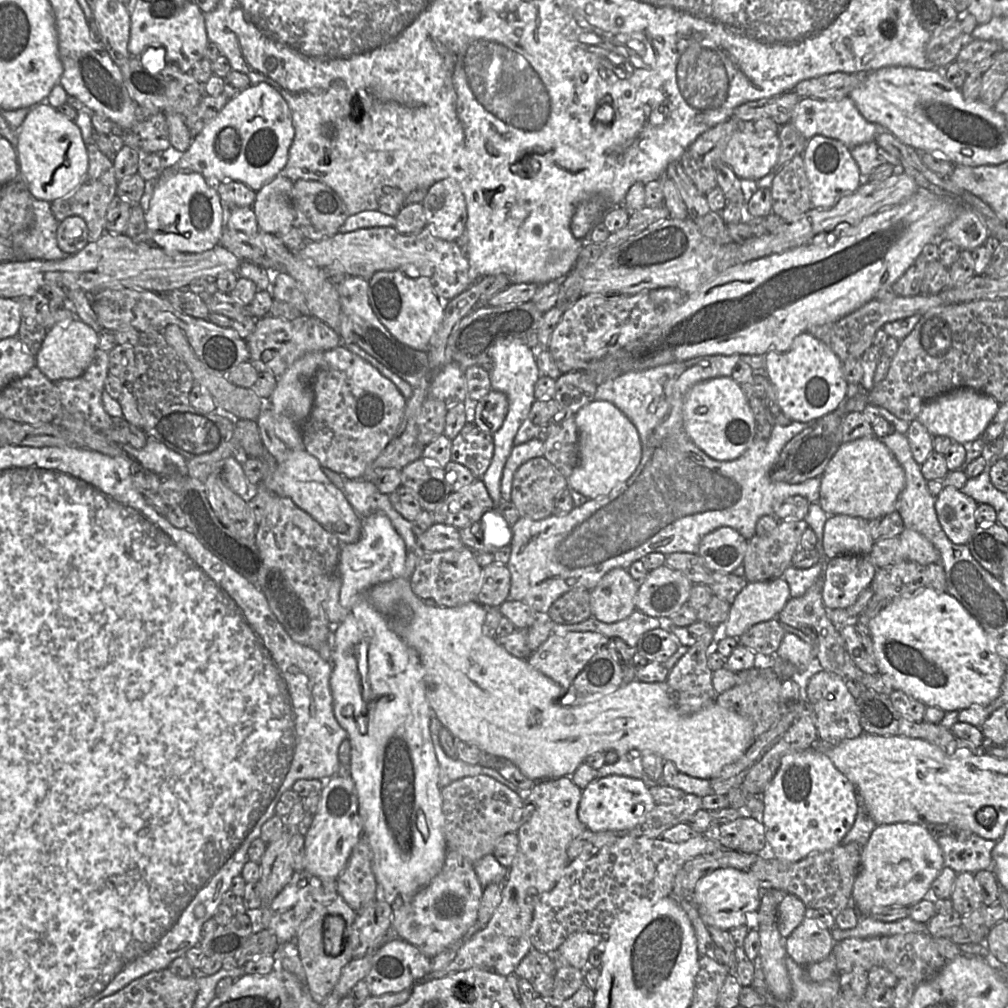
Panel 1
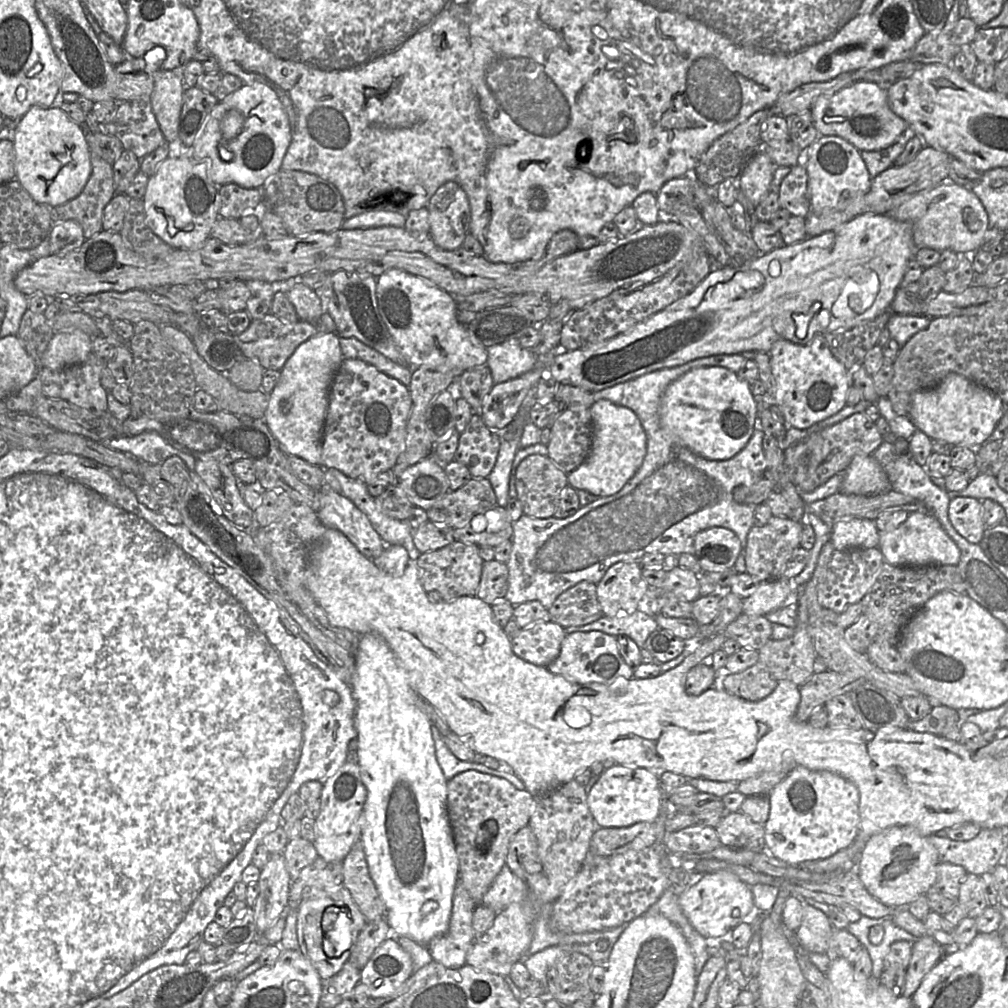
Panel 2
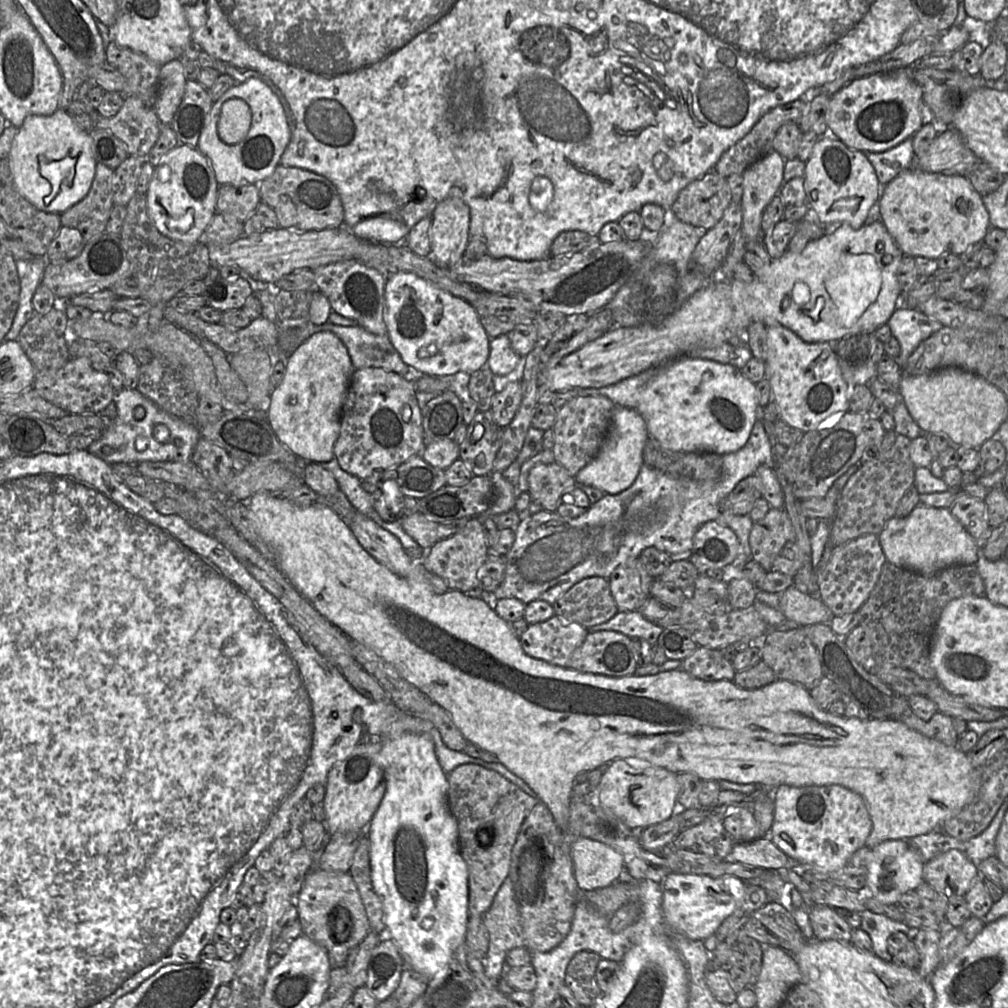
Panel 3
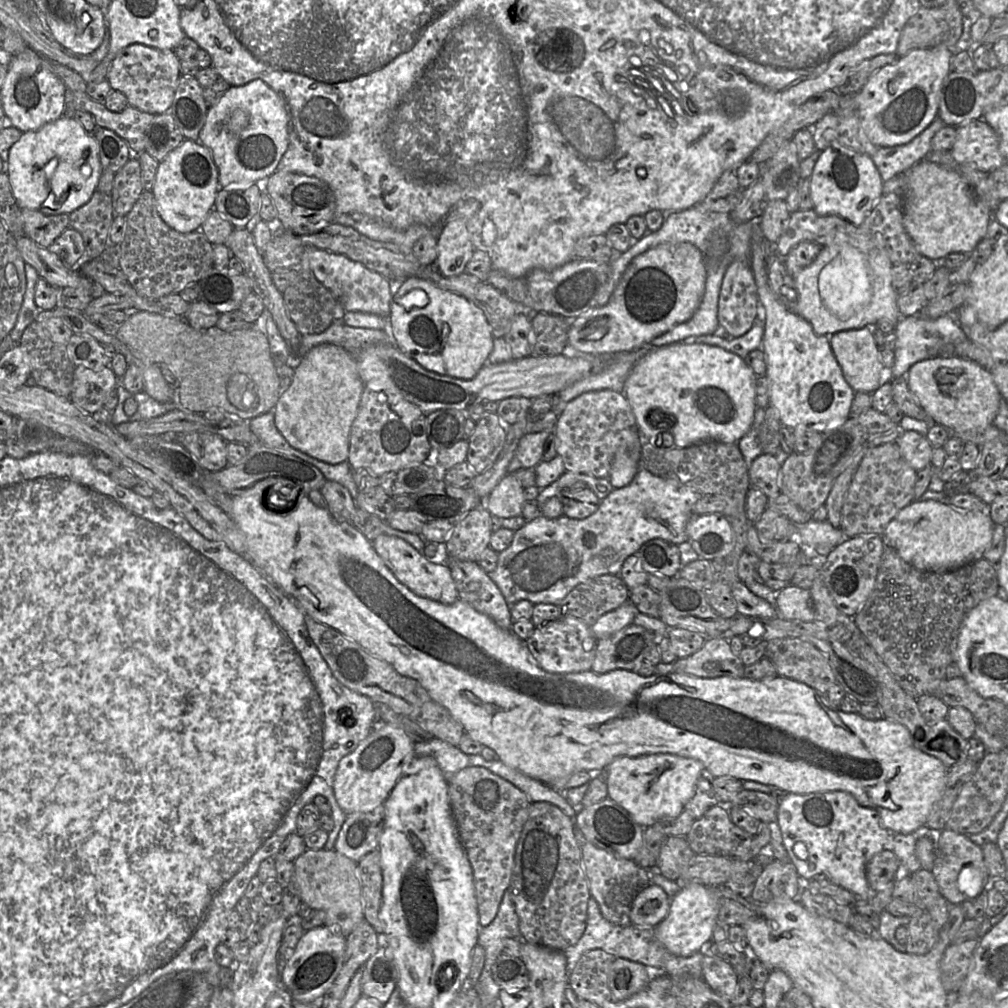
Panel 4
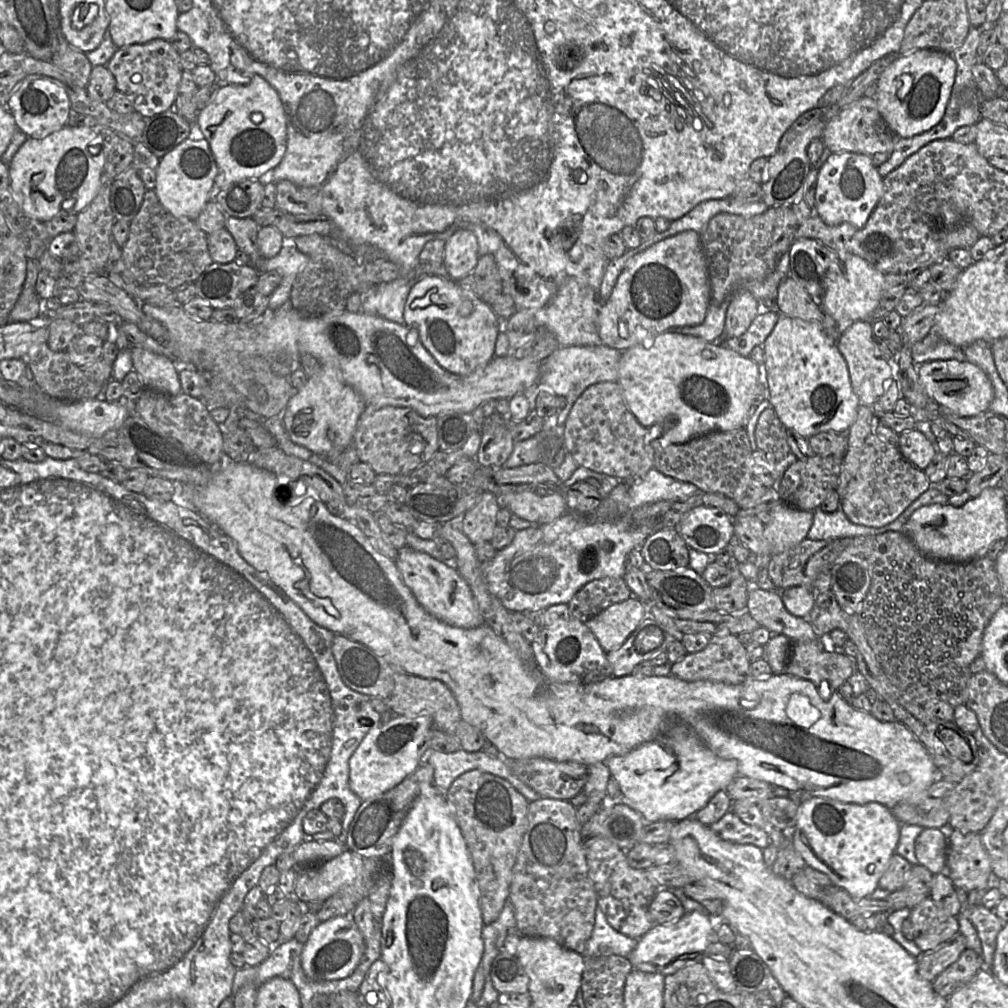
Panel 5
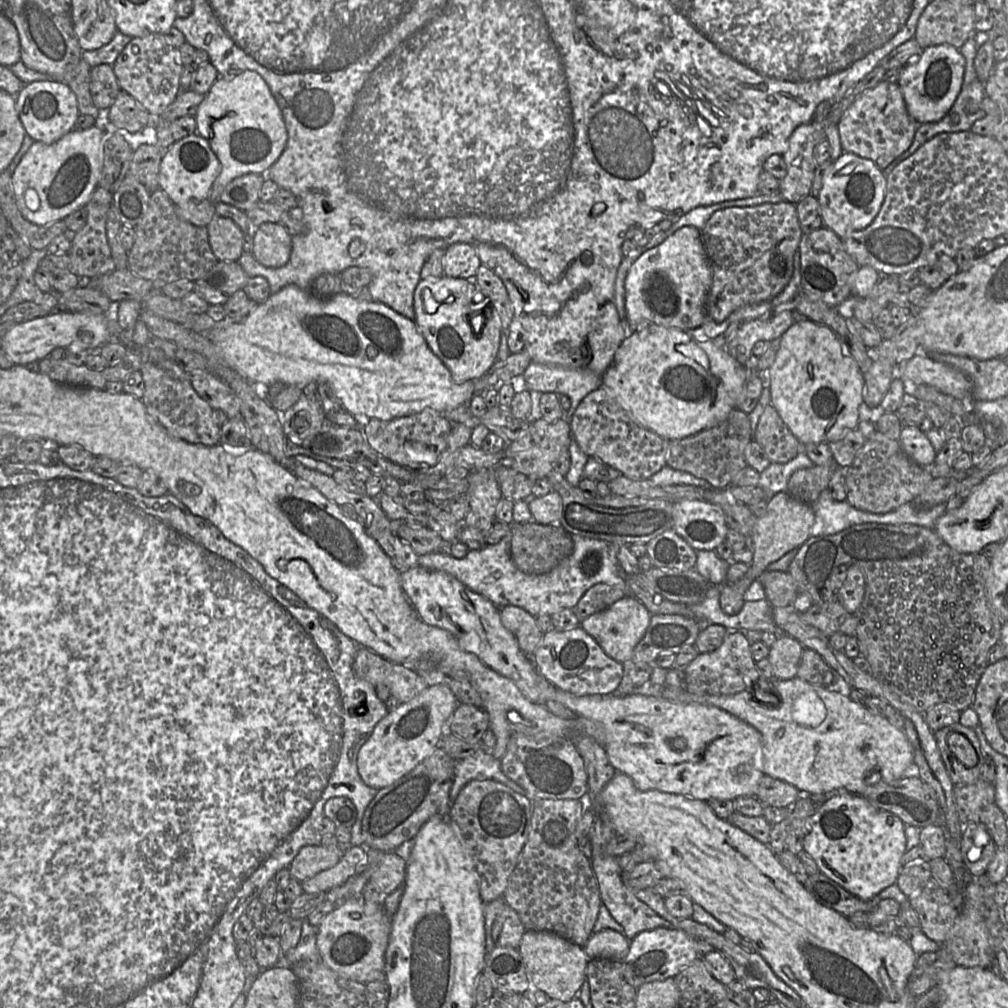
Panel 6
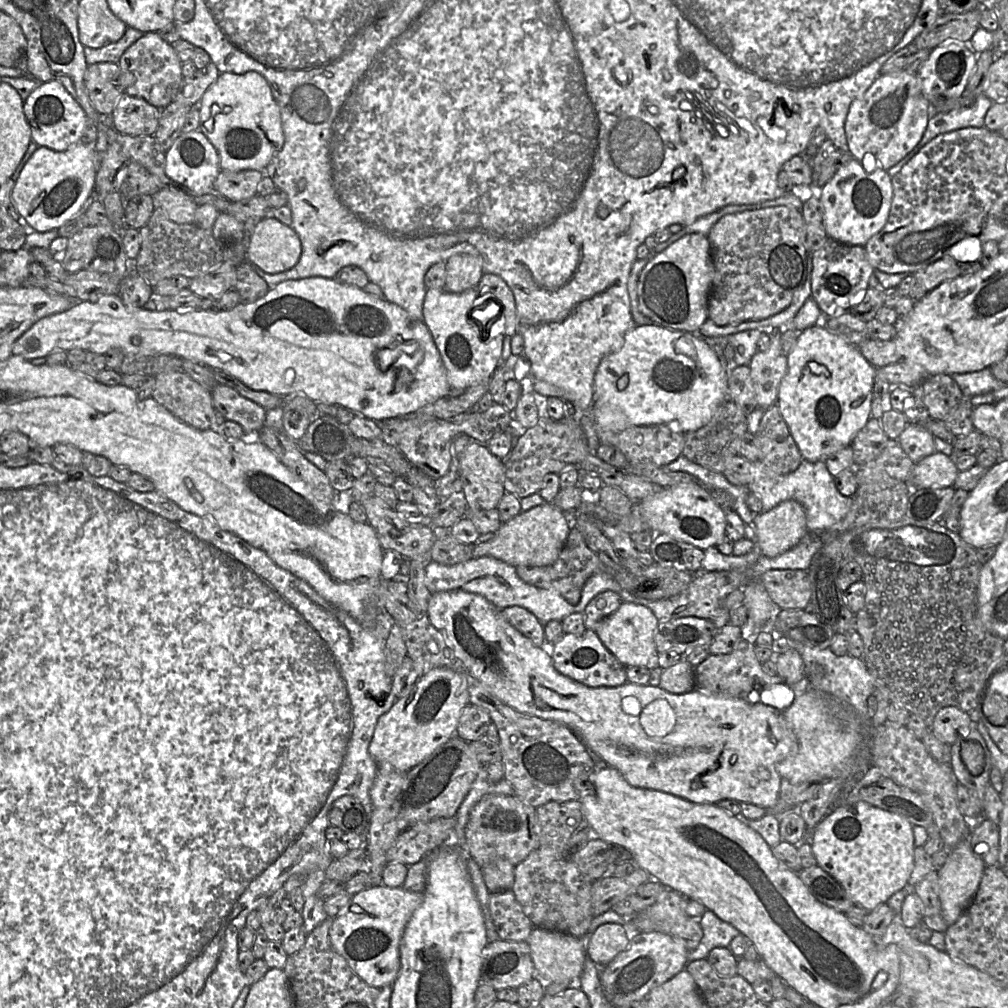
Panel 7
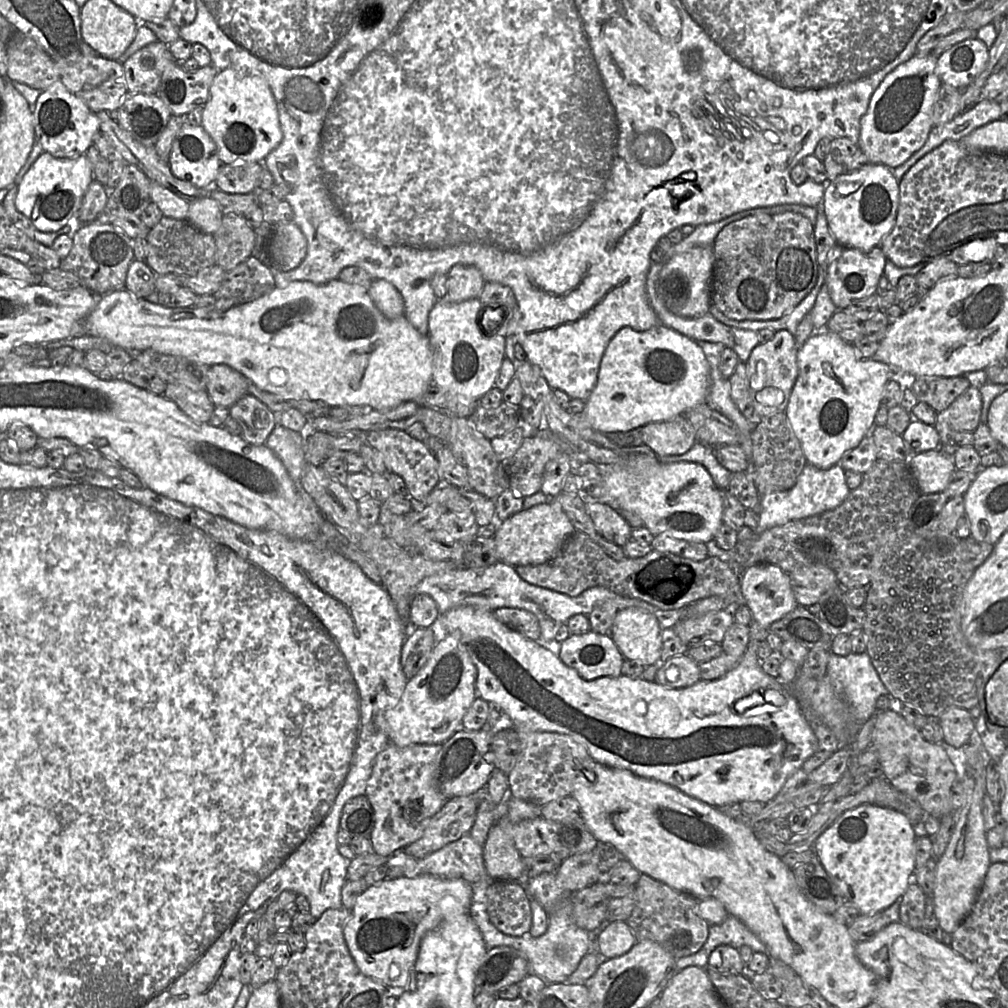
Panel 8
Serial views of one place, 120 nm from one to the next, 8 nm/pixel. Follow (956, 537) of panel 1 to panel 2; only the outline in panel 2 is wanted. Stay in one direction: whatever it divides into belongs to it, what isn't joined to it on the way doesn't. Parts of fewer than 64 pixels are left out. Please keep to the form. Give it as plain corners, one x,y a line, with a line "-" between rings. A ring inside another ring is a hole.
952,496
948,518
954,529
970,543
978,544
986,528
982,517
982,502
972,497

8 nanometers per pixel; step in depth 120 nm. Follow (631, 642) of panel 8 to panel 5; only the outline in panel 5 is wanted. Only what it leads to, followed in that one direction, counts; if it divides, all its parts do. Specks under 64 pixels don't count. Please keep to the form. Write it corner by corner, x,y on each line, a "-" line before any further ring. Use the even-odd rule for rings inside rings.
632,596
615,603
585,622
608,653
618,649
647,616
647,604

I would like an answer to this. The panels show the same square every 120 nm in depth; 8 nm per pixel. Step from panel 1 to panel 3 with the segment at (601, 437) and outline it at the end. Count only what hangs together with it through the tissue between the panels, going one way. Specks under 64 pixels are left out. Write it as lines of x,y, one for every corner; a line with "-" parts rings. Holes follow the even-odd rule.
616,406
610,430
597,456
582,468
575,480
577,484
596,487
606,494
618,494
628,489
636,480
643,465
643,449
648,437
646,423
633,408

